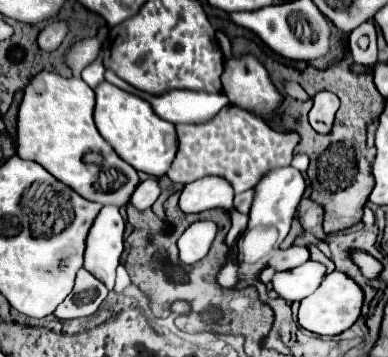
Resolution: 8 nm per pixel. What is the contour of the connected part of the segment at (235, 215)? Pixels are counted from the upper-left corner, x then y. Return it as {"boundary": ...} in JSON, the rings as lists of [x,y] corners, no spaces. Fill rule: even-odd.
{"boundary":[[[231,210],[231,228],[229,228],[227,236],[241,236],[245,228],[247,228],[247,216],[237,210]]]}

